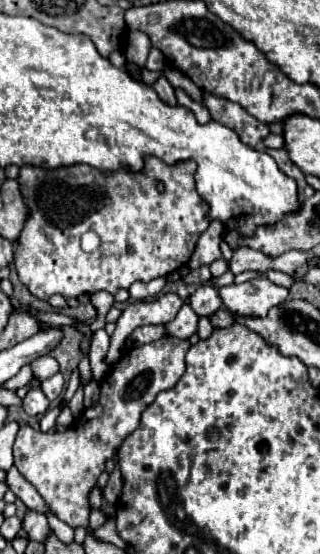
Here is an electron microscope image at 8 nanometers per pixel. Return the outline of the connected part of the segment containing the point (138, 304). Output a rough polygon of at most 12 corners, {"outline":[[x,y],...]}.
{"outline":[[165,293],[155,301],[131,301],[117,321],[105,363],[111,367],[125,339],[141,325],[173,321],[183,299]]}

